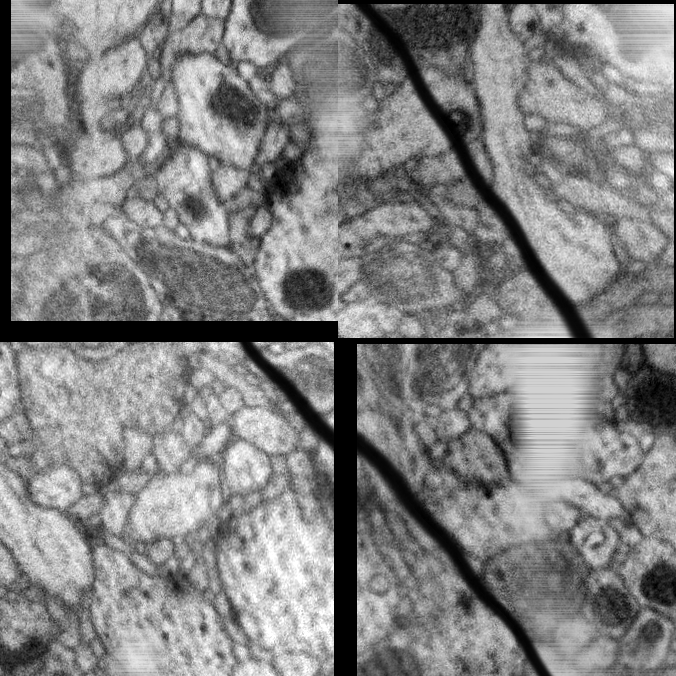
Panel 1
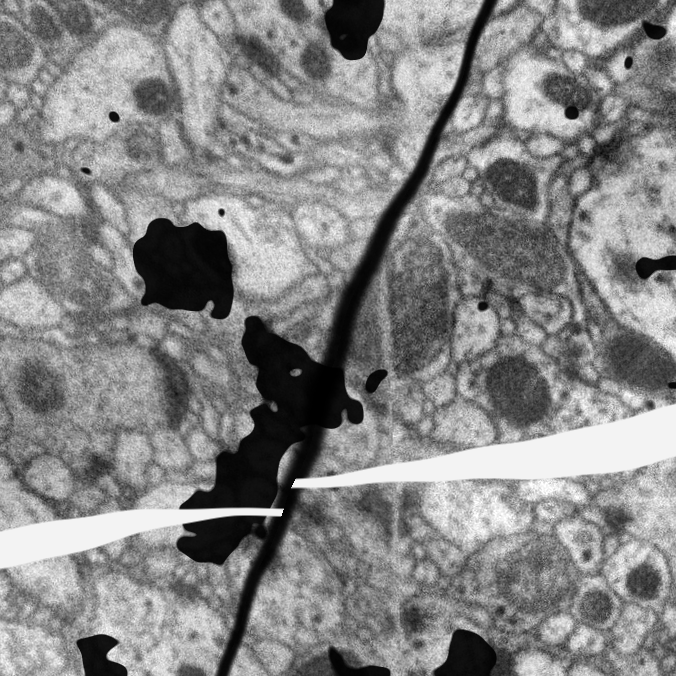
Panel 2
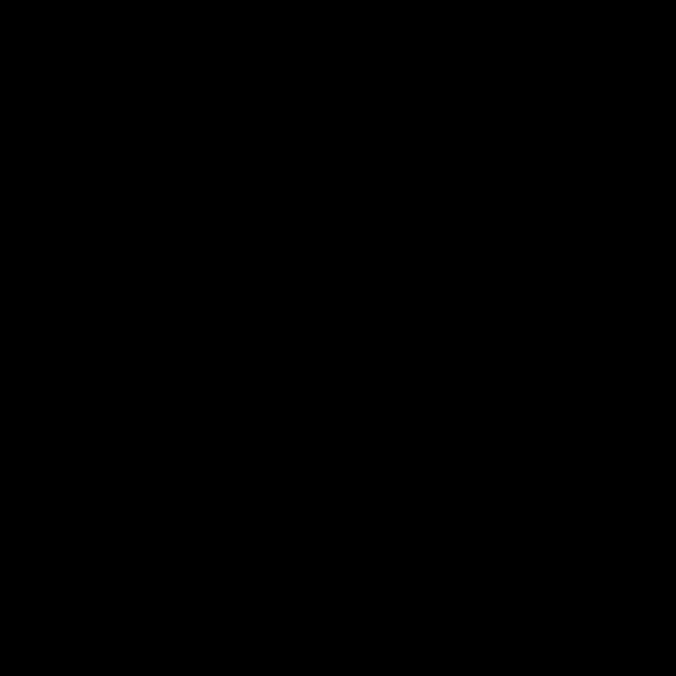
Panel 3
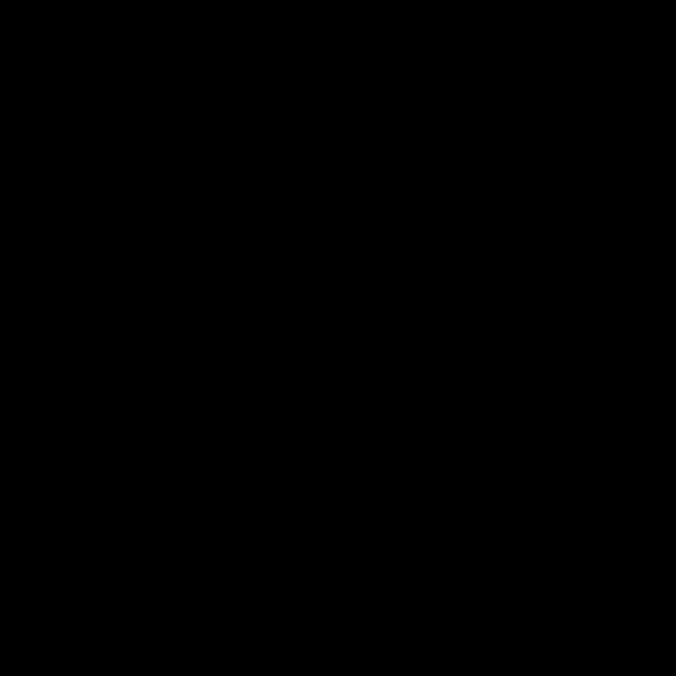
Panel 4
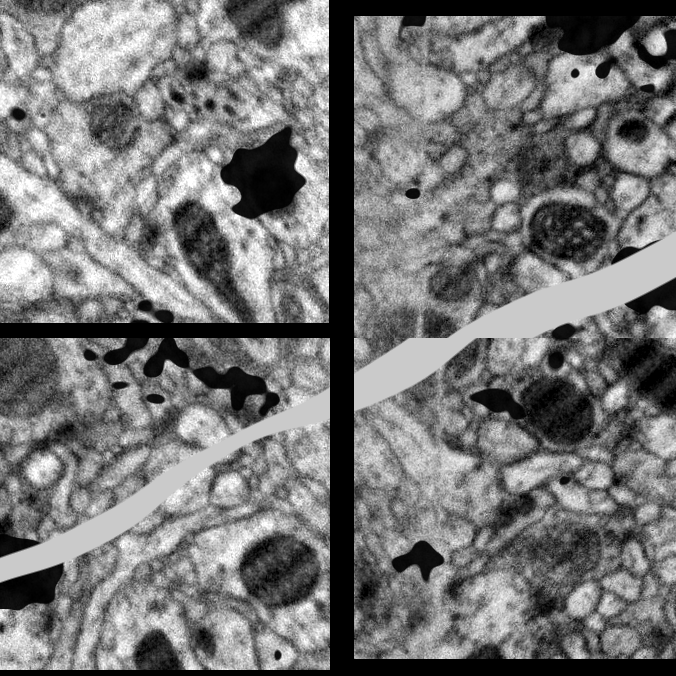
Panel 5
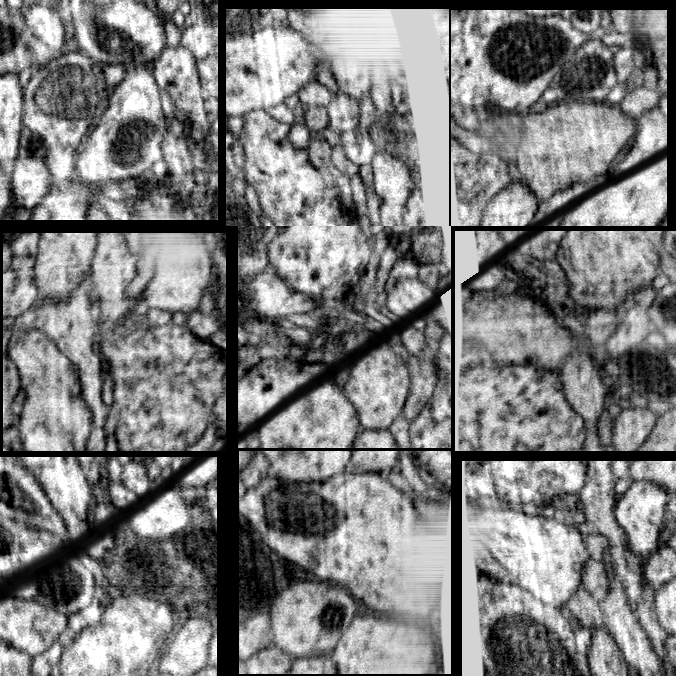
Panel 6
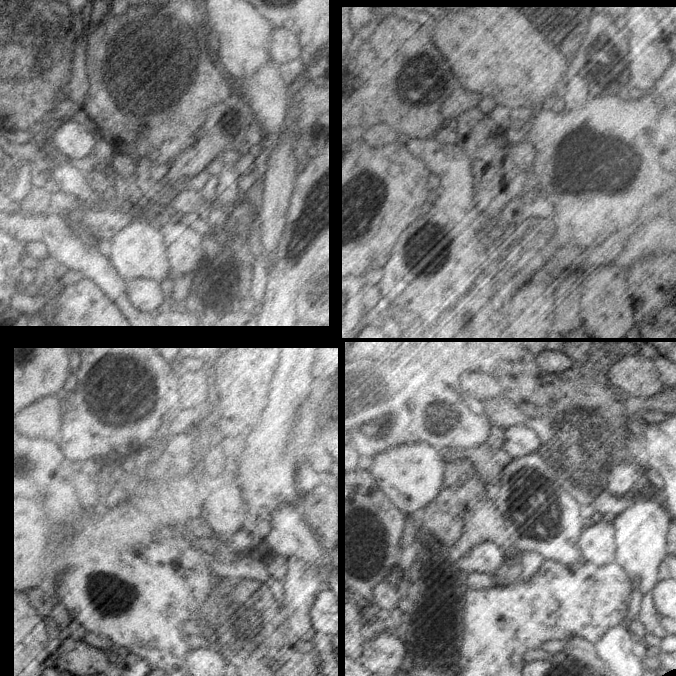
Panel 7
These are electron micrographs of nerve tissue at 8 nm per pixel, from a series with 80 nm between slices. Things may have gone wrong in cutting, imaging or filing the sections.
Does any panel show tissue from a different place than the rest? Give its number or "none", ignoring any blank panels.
6

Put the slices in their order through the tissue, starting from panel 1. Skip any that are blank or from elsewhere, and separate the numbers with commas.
1, 2, 5, 7

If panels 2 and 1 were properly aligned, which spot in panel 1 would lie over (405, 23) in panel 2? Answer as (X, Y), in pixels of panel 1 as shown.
(89, 25)

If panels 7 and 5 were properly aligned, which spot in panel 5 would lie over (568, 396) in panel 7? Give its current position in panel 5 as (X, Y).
(491, 163)

